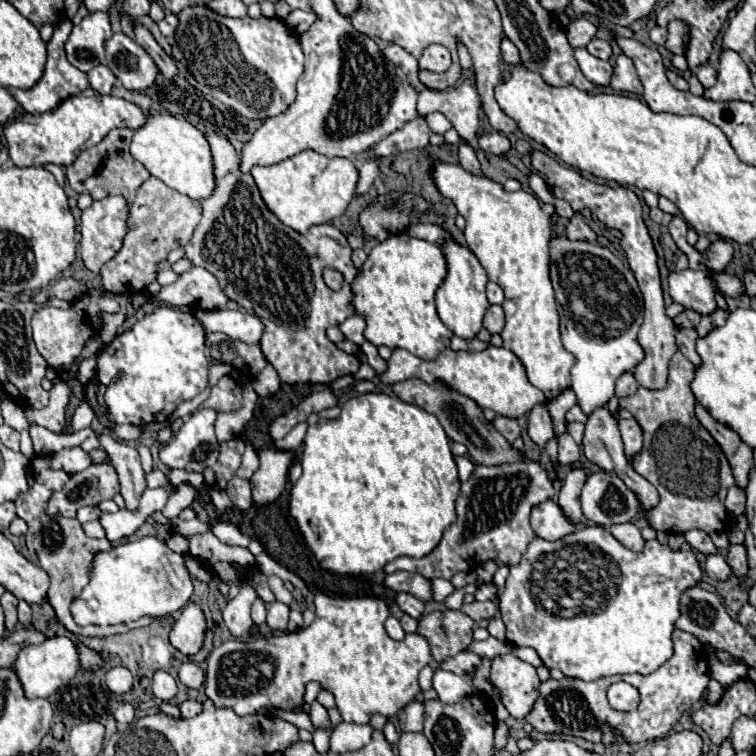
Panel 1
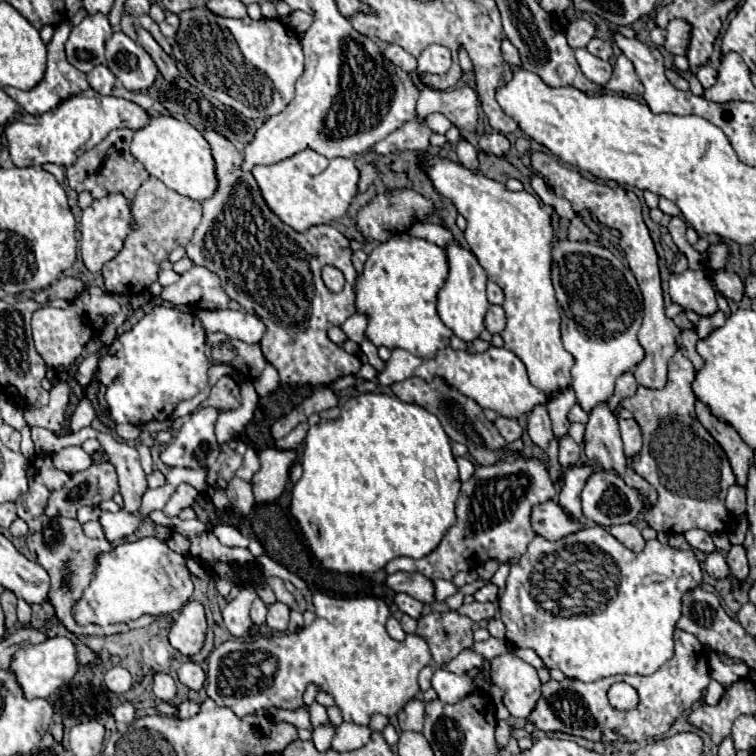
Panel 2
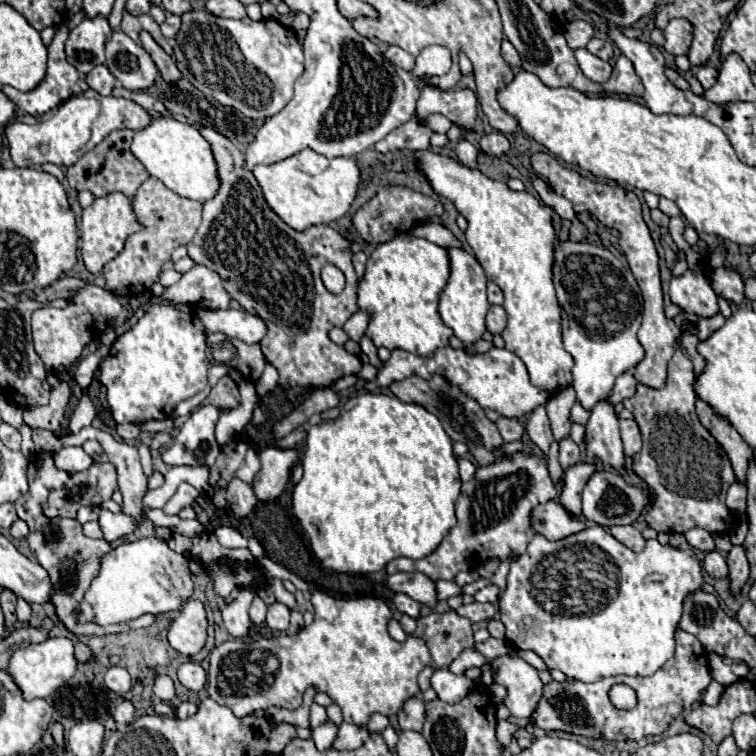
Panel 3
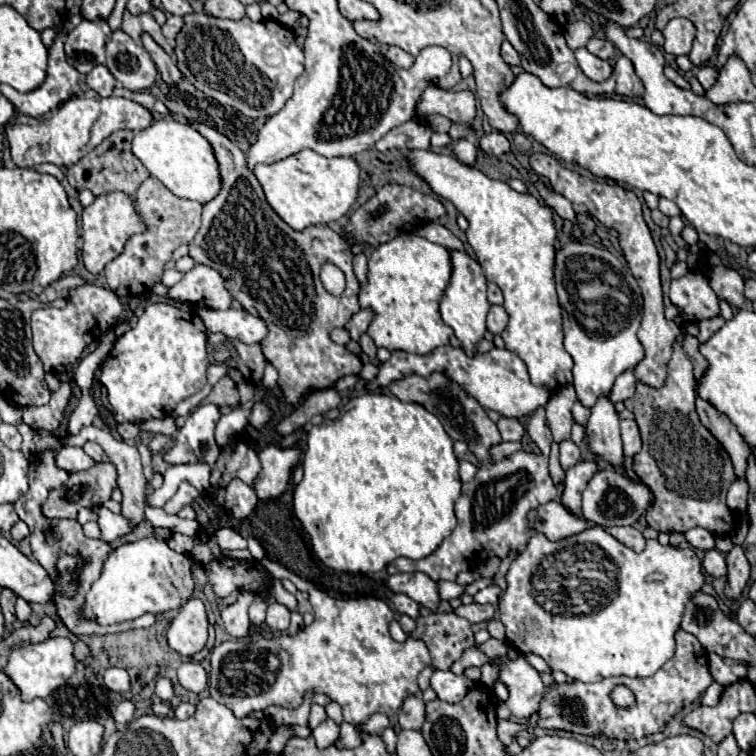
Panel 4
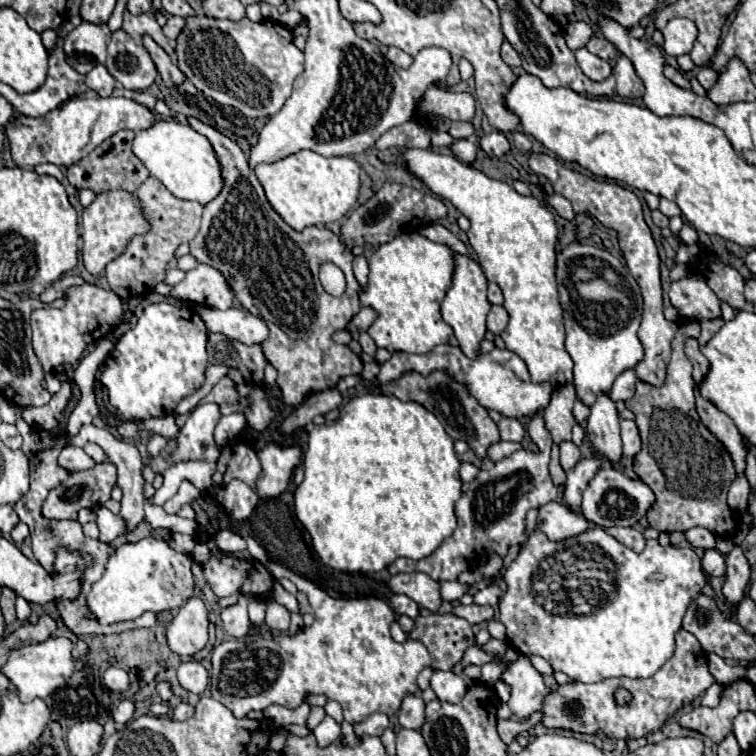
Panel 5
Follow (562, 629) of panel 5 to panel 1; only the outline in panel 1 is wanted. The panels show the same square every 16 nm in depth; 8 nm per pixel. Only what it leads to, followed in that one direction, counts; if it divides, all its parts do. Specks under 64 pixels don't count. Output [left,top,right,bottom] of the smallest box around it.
[498,526,702,682]

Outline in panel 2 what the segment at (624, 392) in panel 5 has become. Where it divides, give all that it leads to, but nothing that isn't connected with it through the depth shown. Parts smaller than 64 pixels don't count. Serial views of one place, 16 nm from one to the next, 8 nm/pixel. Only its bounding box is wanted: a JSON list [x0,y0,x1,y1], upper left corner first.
[608,372,638,411]

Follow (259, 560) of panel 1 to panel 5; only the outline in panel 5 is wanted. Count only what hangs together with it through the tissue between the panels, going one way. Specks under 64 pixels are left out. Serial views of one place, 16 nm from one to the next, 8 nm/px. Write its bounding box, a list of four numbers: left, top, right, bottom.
[210,560,430,724]

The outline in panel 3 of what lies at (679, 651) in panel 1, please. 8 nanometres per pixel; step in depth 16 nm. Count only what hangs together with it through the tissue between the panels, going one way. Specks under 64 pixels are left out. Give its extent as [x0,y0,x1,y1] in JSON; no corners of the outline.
[532,630,712,740]

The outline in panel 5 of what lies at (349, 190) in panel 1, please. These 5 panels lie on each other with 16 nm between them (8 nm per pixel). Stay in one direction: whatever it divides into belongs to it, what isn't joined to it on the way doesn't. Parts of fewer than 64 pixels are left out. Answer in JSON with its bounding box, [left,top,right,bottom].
[254,150,362,230]

